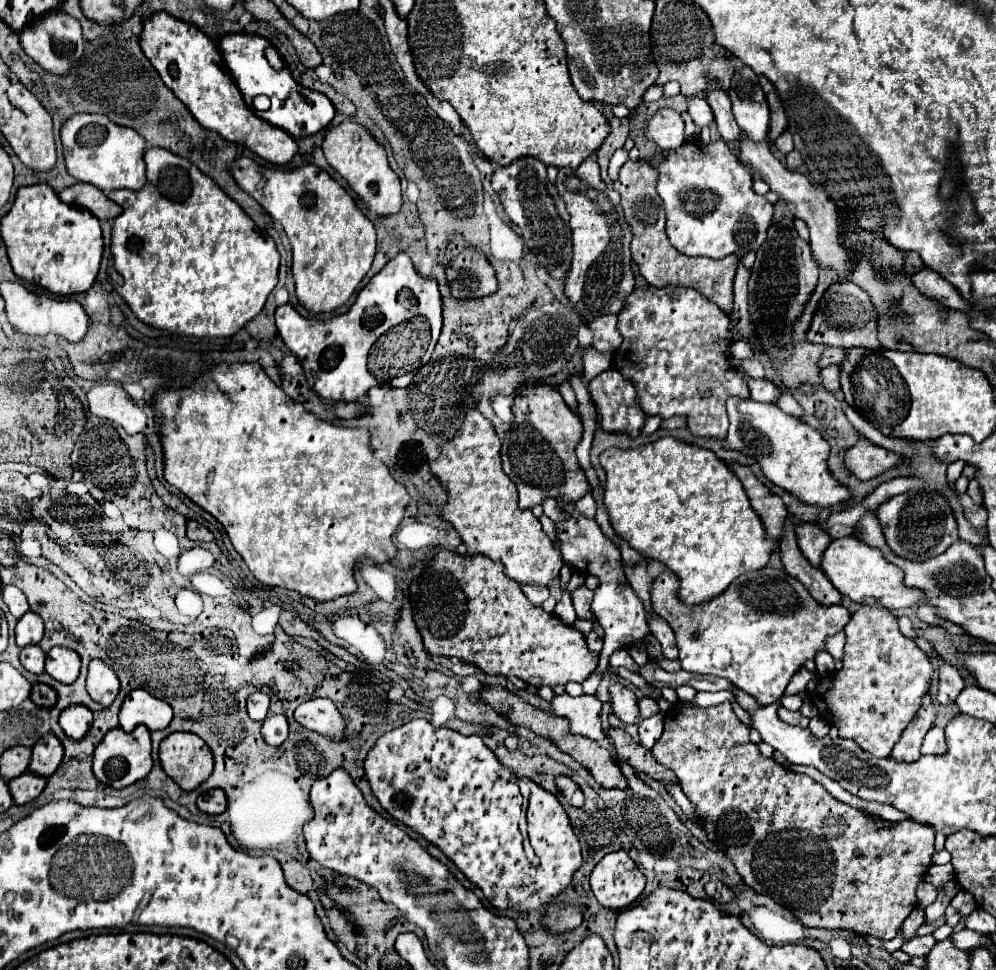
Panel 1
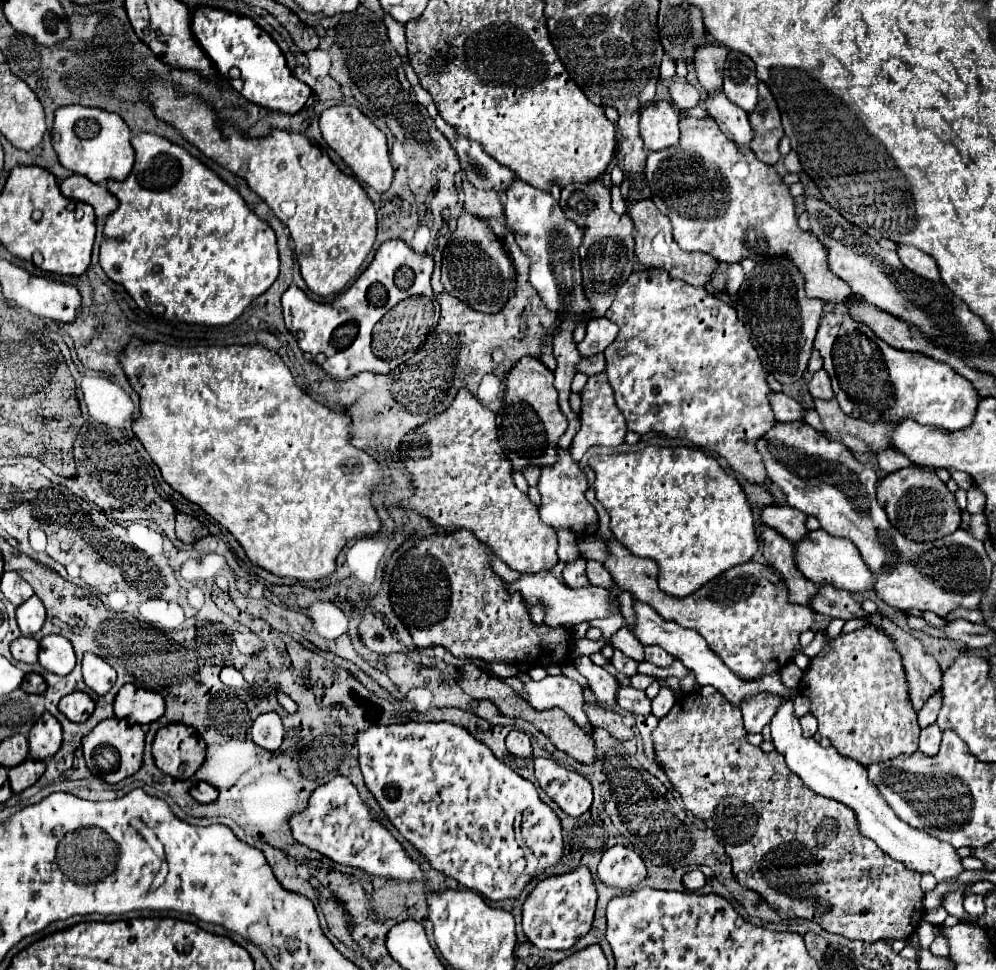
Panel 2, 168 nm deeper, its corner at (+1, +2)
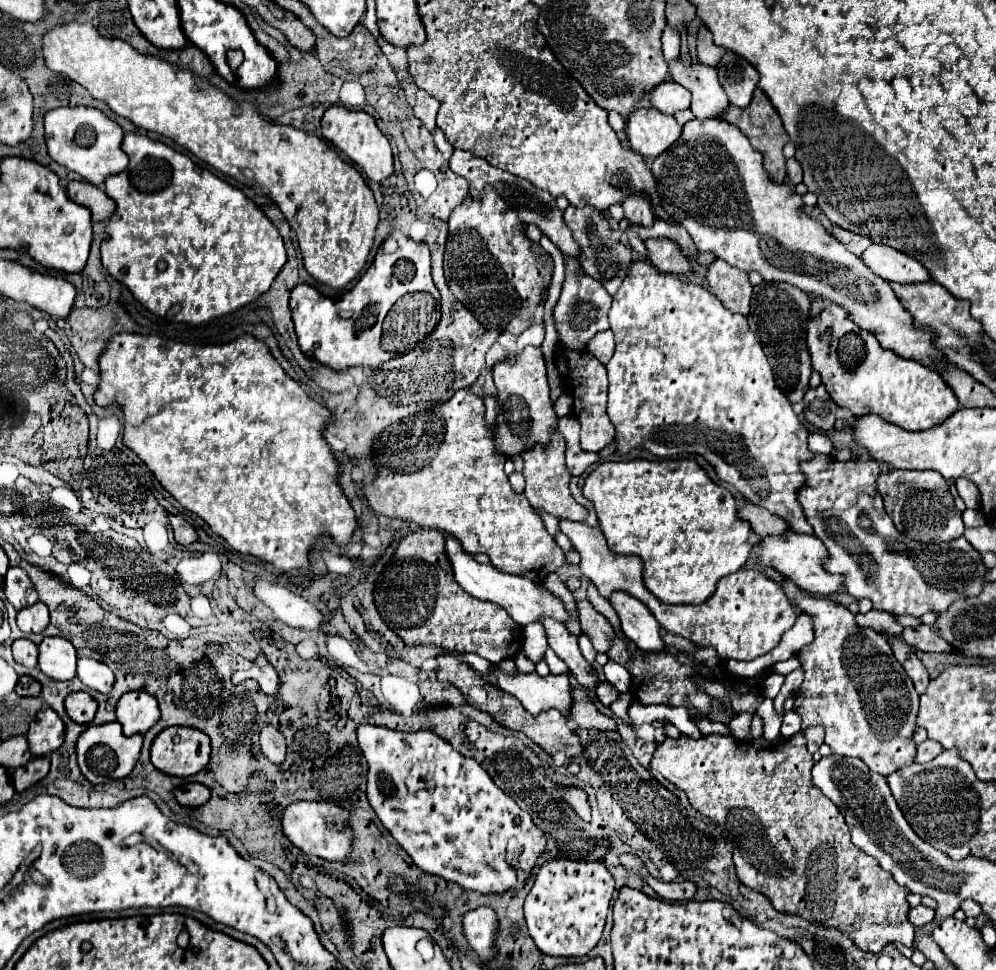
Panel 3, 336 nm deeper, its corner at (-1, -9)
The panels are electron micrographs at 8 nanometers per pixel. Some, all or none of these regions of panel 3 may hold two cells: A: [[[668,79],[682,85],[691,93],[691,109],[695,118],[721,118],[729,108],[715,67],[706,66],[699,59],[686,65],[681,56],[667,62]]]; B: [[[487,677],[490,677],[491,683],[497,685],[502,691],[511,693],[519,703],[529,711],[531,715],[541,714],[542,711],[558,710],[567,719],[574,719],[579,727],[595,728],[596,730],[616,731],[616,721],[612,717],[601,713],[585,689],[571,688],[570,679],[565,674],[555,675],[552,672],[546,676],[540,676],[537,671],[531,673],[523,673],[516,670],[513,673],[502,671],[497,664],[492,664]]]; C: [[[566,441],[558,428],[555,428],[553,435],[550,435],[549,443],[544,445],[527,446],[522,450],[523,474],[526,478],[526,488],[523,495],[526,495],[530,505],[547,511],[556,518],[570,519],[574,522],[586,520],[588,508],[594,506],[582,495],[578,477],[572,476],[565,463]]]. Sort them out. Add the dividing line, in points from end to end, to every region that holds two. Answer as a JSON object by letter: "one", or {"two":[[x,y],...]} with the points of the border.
{"A":"one","B":{"two":[[571,688],[571,704],[568,716]]},"C":{"two":[[573,476],[568,483],[569,492],[577,502],[586,508]]}}

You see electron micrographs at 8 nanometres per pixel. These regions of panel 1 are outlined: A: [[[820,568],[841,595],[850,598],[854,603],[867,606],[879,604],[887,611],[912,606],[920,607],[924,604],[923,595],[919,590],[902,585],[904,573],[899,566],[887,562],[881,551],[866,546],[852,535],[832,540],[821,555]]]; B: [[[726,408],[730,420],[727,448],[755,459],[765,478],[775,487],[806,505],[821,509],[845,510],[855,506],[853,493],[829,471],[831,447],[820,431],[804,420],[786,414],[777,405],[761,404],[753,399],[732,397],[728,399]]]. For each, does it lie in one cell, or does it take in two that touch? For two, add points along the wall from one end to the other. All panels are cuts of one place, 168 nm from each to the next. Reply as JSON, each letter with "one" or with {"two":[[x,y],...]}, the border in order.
{"A":"one","B":"one"}

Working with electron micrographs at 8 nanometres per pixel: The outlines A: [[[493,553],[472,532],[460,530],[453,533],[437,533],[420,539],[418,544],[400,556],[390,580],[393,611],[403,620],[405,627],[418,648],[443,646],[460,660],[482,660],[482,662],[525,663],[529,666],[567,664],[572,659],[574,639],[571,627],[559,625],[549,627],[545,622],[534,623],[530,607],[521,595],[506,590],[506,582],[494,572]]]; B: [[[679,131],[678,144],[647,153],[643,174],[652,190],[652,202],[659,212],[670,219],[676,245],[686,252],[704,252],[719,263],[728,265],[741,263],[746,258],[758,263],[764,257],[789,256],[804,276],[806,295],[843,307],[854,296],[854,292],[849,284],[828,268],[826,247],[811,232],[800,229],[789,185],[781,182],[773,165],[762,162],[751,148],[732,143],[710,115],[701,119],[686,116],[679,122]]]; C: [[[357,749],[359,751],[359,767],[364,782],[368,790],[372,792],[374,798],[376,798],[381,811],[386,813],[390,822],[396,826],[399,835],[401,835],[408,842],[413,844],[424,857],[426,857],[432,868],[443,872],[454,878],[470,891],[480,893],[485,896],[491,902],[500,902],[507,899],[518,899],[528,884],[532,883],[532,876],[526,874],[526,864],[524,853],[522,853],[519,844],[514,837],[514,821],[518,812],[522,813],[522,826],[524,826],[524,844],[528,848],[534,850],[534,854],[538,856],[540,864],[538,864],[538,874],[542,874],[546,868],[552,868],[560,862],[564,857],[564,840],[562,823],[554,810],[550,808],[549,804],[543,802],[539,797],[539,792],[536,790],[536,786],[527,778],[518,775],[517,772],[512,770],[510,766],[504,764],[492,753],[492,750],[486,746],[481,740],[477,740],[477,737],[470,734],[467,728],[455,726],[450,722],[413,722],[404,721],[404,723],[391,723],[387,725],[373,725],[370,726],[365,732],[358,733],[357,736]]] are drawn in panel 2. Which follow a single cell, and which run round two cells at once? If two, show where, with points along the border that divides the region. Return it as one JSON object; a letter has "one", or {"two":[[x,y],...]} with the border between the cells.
{"A":"one","B":"one","C":"one"}

